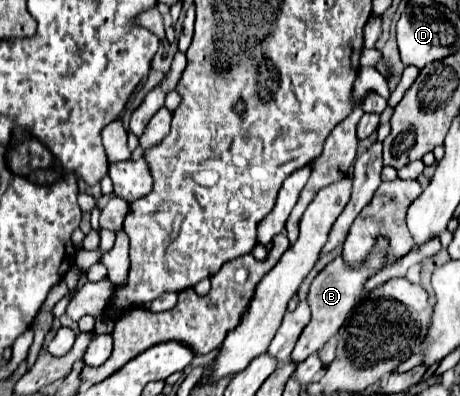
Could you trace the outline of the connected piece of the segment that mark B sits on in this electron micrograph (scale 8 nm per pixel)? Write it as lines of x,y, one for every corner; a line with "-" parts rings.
379,236
379,240
375,240
371,252
367,254
367,258
359,264
359,268
351,268
343,256
337,256
333,262
329,262
319,276
315,276
309,294
307,294
307,304
311,308
311,320
307,324
307,328
301,332
297,346
291,354
293,362
303,362
309,354
317,352
329,338
333,338
339,328
343,326
345,318
349,316
351,308
355,306
355,302
361,298
361,294
365,292
365,282
375,276
379,270
383,270
383,266
387,264
387,250
389,250
389,240
385,236

